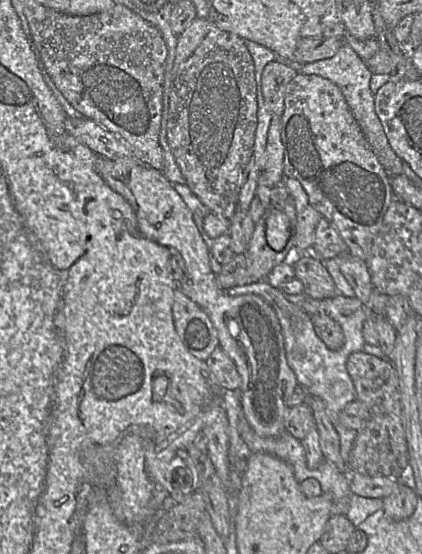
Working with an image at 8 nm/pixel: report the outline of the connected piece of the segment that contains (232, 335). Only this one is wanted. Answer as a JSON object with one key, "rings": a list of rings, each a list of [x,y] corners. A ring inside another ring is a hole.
{"rings":[[[99,155],[96,158],[95,170],[113,190],[120,193],[132,206],[137,216],[139,230],[144,237],[168,248],[174,248],[180,254],[184,262],[184,269],[181,281],[177,283],[177,289],[207,313],[216,328],[219,347],[234,362],[241,378],[238,396],[243,417],[257,435],[261,437],[279,436],[284,431],[284,423],[289,409],[287,401],[294,389],[301,385],[287,363],[282,329],[273,308],[260,296],[254,294],[230,295],[219,287],[215,280],[216,275],[211,268],[210,251],[195,224],[193,214],[162,171],[150,167],[138,158],[112,160]]]}

